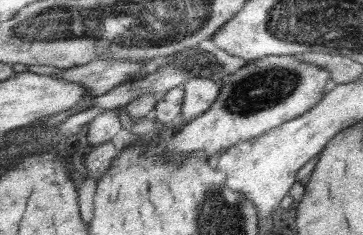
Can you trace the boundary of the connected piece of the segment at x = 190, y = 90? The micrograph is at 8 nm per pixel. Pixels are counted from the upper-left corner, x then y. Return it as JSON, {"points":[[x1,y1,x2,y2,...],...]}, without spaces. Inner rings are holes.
{"points":[[196,74,183,87,185,99,182,118,185,123,203,115,216,102,221,91,213,79,201,78]]}

